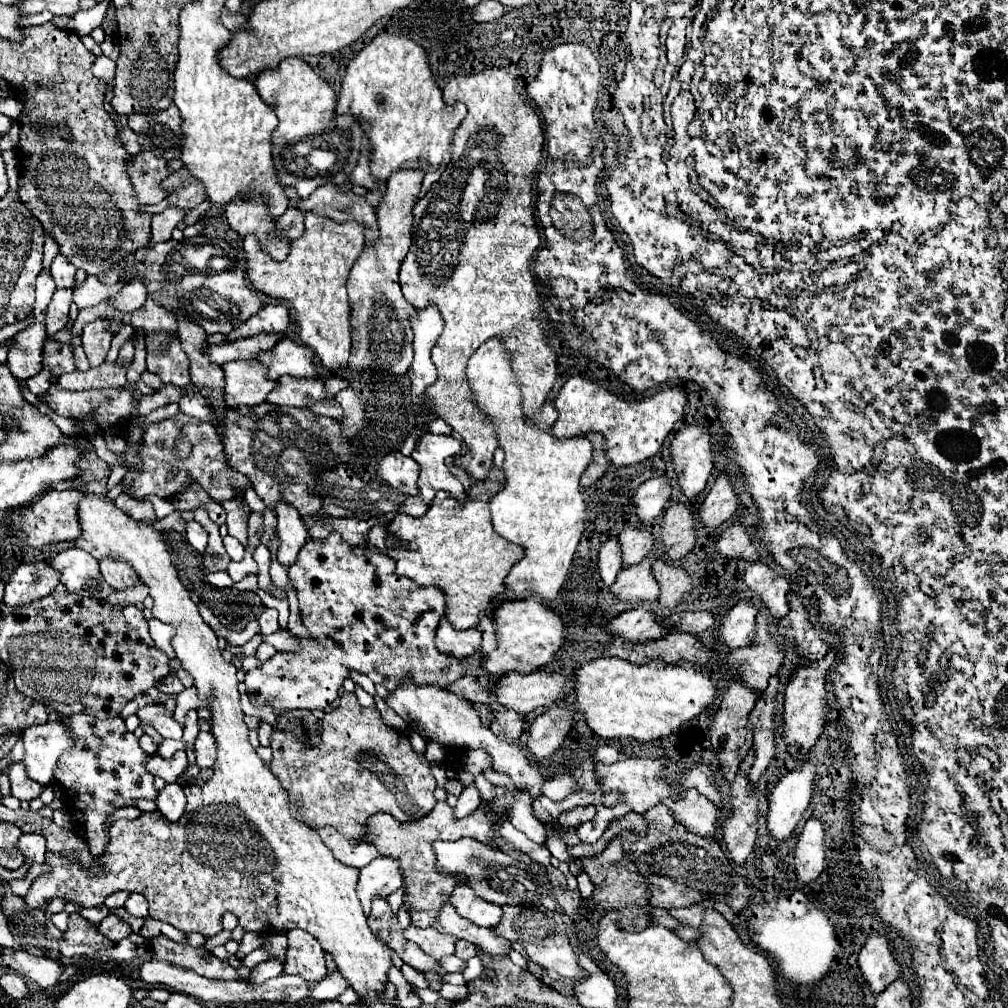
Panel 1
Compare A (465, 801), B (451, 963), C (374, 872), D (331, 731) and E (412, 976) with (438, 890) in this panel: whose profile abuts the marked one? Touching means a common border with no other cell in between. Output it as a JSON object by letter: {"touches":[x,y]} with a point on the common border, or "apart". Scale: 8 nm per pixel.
{"A":{"touches":[465,816]},"B":"apart","C":{"touches":[397,865]},"D":{"touches":[394,818]},"E":"apart"}

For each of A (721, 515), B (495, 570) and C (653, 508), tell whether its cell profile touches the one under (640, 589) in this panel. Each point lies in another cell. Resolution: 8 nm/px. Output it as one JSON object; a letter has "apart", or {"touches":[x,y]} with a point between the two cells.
{"A":"apart","B":"apart","C":"apart"}

